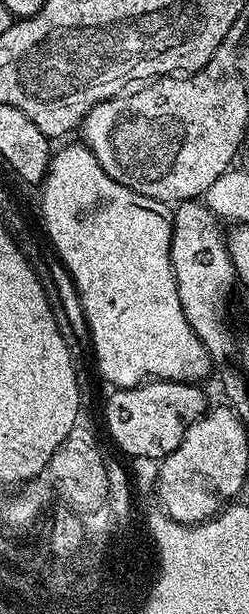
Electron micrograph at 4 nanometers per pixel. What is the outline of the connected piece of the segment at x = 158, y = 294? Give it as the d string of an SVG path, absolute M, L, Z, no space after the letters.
M78 141L68 144L67 147L60 148L59 151L57 148L53 152L50 168L47 169L46 177L40 184L40 190L42 190L42 219L46 222L46 231L50 234L51 241L54 242L52 244L53 250L68 269L68 273L78 290L78 296L86 314L86 324L90 326L92 355L94 351L94 359L98 362L99 373L108 382L114 383L110 385L115 388L137 387L138 384L152 379L171 379L177 383L201 384L203 382L202 379L208 378L210 367L212 368L210 351L202 344L200 337L196 337L192 325L186 320L186 314L180 303L180 293L176 285L172 261L170 260L170 242L172 241L172 225L174 224L171 208L152 197L144 197L140 193L120 185L120 181L112 181L112 177L108 177L108 173L104 173L104 169L100 169L94 154Z

